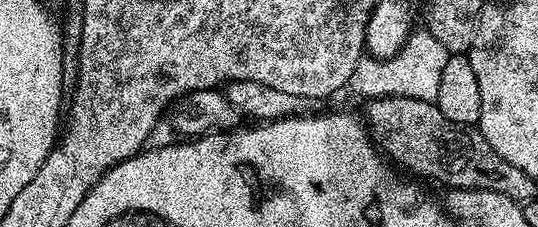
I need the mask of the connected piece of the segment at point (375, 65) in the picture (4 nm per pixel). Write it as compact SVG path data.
M427 29L413 30L408 40L401 45L400 51L396 55L391 55L389 59L360 59L352 74L351 90L354 89L358 94L364 95L365 100L397 95L435 103L442 69L446 66L449 54L450 52L439 41L434 41L434 37Z

